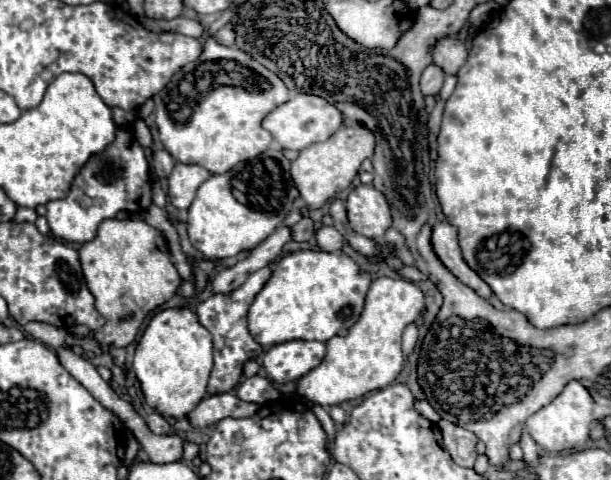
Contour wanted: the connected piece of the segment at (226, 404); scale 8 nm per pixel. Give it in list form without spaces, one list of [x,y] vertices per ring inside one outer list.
[[[222,393],[214,397],[204,397],[194,411],[186,415],[186,419],[196,429],[208,429],[224,417],[252,417],[260,405],[246,403],[238,399],[234,393]]]

